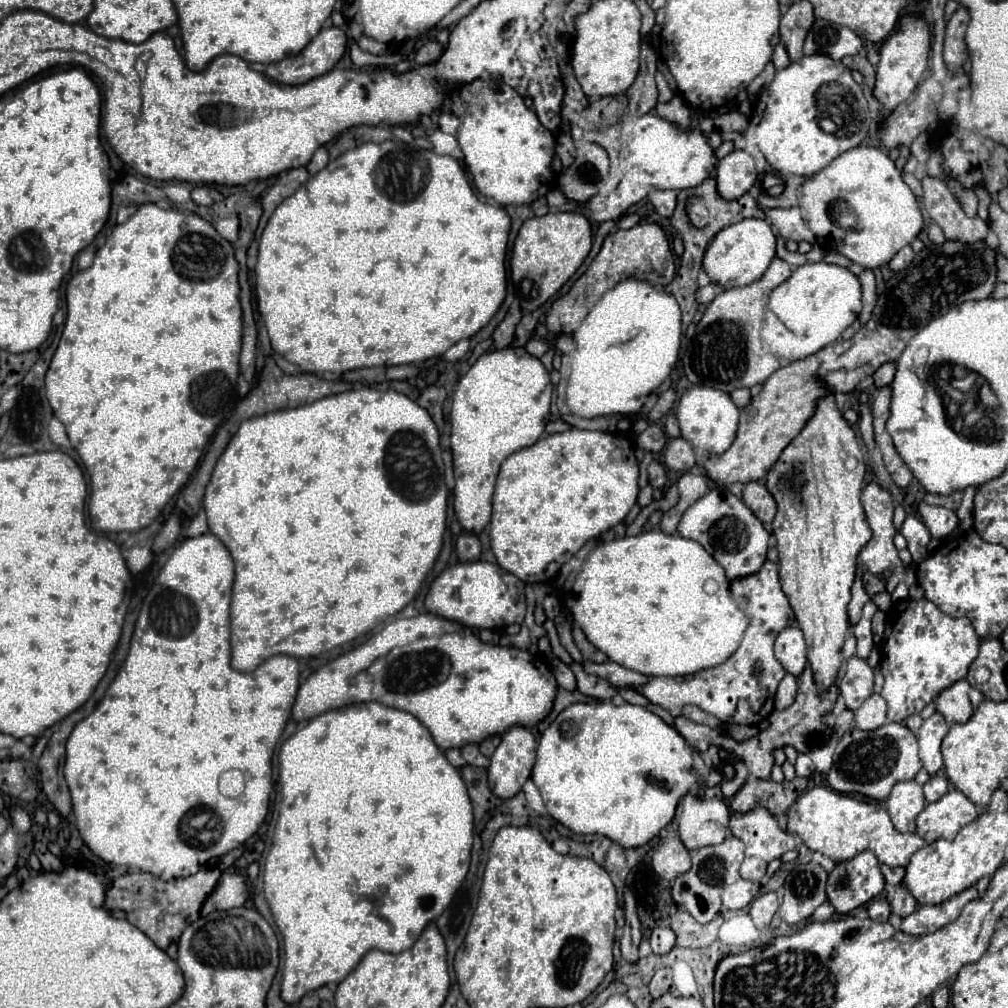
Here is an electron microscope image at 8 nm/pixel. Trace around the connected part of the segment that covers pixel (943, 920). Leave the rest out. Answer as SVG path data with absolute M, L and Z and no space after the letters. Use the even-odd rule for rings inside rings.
M969 887L961 895L955 895L941 905L923 905L915 913L911 913L903 919L901 931L907 935L913 935L913 937L919 937L925 933L935 933L937 929L945 927L947 923L953 923L959 917L963 905L967 905L973 899L979 899L977 887Z

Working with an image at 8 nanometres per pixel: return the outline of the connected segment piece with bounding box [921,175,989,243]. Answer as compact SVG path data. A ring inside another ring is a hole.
M925 175L923 183L923 203L931 219L941 227L947 241L961 241L961 243L975 243L983 241L989 233L989 227L979 217L967 217L953 197L945 181Z

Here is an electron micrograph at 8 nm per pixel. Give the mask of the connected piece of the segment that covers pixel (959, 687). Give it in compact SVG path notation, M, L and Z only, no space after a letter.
M965 679L953 683L937 697L937 711L949 723L967 723L978 707L976 703L983 703L984 695L971 687Z

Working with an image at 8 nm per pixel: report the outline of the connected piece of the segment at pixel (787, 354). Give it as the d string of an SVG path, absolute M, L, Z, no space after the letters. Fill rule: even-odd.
M805 263L797 267L787 281L771 291L763 316L763 347L777 355L781 367L841 339L841 333L857 319L861 311L861 283L847 269L833 263Z

